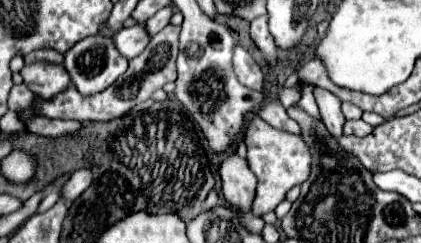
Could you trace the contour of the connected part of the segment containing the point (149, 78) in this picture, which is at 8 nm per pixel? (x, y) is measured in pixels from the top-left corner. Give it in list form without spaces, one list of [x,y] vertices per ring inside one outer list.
[[[176,25],[164,27],[160,33],[152,37],[150,45],[130,61],[126,73],[120,75],[120,79],[116,79],[116,83],[110,85],[108,89],[84,97],[70,83],[64,91],[60,91],[60,95],[56,95],[56,99],[40,99],[38,95],[34,95],[32,107],[20,113],[20,119],[26,121],[30,117],[48,117],[48,119],[76,119],[76,121],[112,121],[116,117],[122,117],[134,105],[140,105],[146,99],[150,99],[156,89],[162,89],[166,83],[176,81],[178,37],[180,37],[180,27]]]

